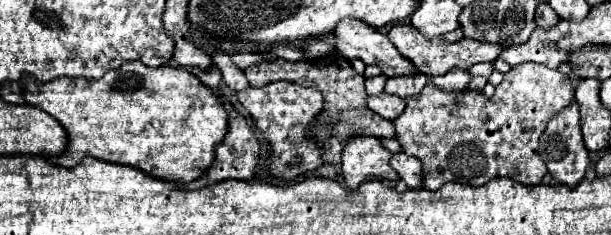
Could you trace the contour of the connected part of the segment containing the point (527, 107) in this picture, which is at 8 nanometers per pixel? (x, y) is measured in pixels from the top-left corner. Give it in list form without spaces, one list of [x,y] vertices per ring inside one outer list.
[[[533,62],[513,66],[505,74],[503,82],[495,88],[493,98],[487,98],[483,92],[475,92],[475,90],[445,92],[429,80],[421,90],[421,94],[407,98],[407,106],[403,114],[393,120],[397,132],[395,138],[401,144],[405,154],[411,154],[421,160],[423,188],[427,190],[439,190],[445,182],[483,186],[493,178],[511,178],[525,186],[537,186],[547,174],[547,166],[537,154],[539,138],[545,132],[549,118],[555,112],[563,110],[573,100],[575,100],[573,84],[565,74]]]

